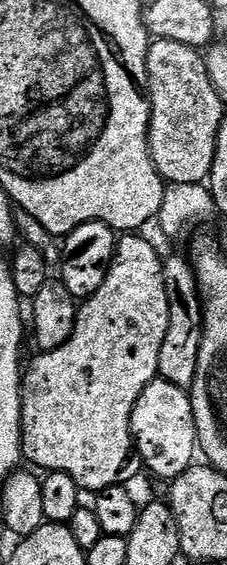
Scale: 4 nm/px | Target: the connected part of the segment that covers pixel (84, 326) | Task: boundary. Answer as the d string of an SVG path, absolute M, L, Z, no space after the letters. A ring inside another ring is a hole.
M125 235L117 242L117 250L113 253L113 261L109 265L107 275L103 279L103 287L95 291L95 295L84 298L80 302L75 319L75 327L71 331L71 337L63 347L55 347L50 353L38 352L33 362L28 362L21 379L21 452L26 462L38 465L41 471L50 473L66 473L75 479L75 483L81 490L96 495L102 489L112 485L122 484L121 472L129 461L129 453L134 452L133 428L131 427L131 415L139 395L143 395L145 388L152 381L158 380L159 374L159 350L163 347L163 339L167 335L169 326L169 295L171 290L165 286L165 262L162 254L157 254L157 249L148 241L145 235Z

